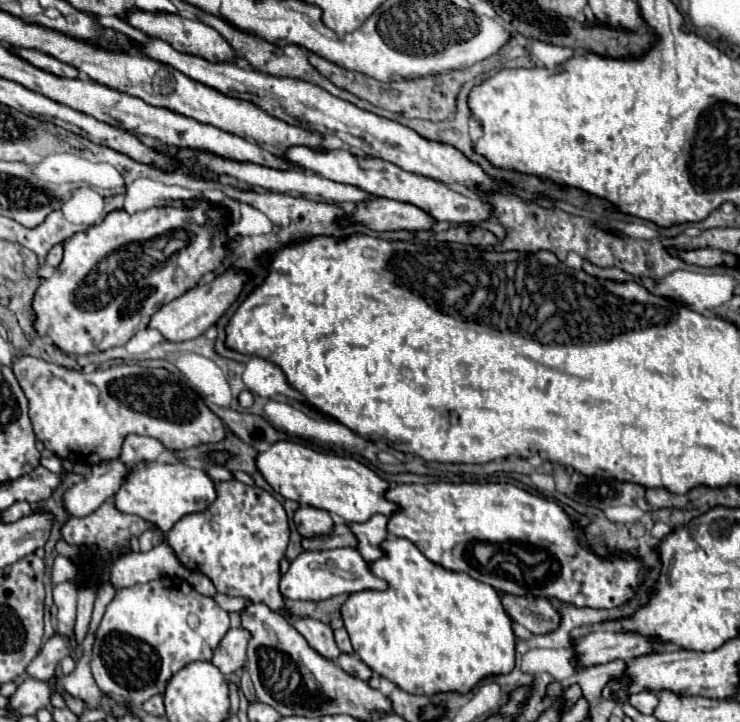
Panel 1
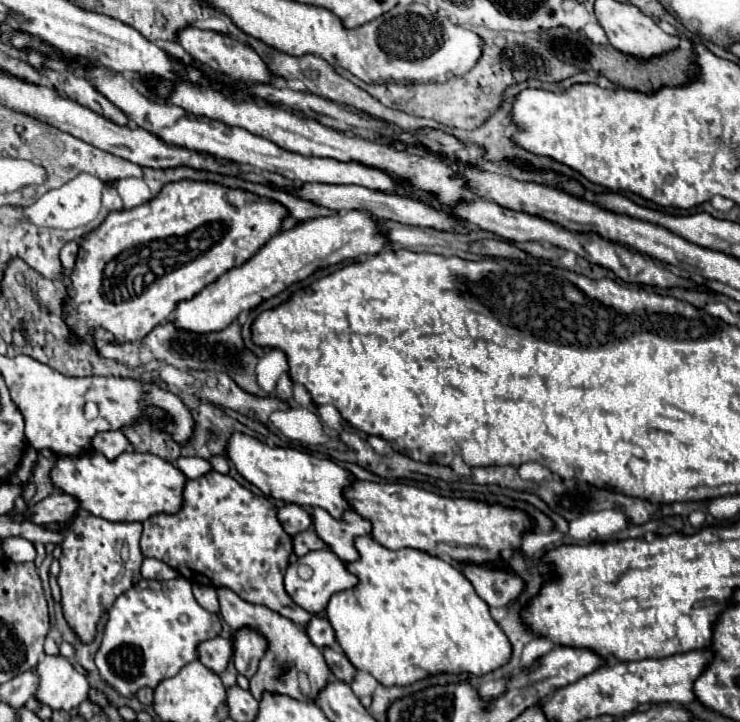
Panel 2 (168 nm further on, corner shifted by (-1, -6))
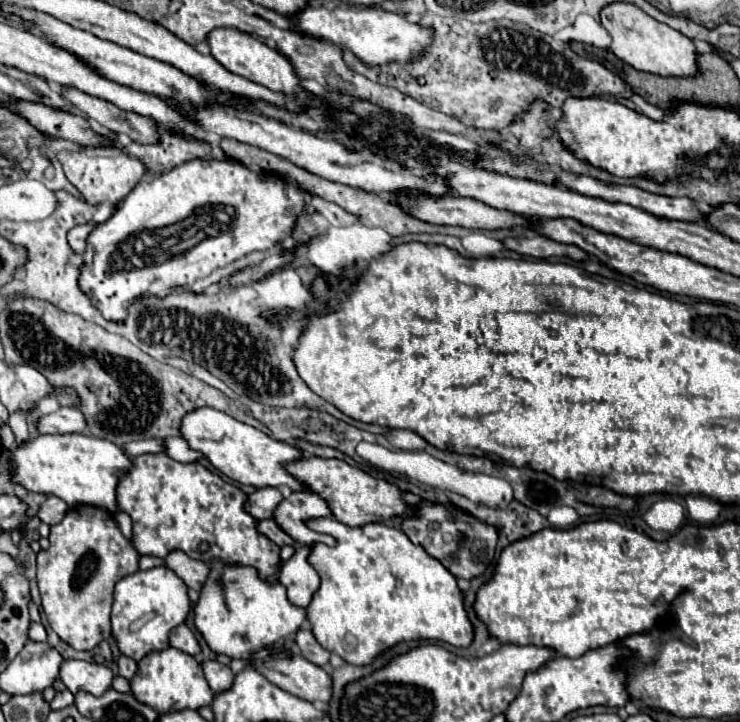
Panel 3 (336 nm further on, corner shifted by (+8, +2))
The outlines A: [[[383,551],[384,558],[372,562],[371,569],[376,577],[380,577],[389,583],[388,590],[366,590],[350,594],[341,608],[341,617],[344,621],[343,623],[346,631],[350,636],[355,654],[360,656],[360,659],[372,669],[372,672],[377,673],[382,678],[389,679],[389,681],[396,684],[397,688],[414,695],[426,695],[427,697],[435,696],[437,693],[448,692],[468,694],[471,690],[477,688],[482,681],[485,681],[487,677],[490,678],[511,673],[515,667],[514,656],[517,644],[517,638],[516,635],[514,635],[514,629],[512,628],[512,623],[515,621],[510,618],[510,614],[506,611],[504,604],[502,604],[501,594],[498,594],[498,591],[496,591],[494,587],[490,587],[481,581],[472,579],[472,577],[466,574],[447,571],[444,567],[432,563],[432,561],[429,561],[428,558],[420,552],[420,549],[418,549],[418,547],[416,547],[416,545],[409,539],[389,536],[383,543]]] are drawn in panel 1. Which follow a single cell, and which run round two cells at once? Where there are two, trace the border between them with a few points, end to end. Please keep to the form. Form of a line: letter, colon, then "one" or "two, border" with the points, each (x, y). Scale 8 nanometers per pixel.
A: one

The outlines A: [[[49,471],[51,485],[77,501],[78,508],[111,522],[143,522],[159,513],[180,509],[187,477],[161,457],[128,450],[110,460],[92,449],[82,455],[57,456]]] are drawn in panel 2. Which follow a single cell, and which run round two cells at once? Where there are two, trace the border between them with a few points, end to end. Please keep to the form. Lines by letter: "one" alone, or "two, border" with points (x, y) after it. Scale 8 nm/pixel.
A: one

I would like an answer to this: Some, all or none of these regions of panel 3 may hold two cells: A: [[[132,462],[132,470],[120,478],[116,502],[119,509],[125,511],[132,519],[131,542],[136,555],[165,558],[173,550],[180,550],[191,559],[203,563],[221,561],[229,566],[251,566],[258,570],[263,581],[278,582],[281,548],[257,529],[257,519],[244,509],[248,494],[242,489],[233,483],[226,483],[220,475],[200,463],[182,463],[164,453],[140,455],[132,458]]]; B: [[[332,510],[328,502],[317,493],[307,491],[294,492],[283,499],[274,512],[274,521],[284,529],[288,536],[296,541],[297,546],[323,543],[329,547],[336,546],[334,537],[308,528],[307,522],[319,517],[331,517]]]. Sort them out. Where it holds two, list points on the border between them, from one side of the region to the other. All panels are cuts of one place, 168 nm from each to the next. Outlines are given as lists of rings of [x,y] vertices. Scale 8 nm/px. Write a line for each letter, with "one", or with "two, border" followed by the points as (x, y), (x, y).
A: one
B: one

